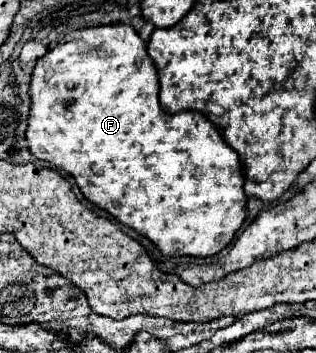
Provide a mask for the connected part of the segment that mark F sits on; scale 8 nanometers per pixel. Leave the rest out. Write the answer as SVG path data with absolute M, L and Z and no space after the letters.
M119 23L119 25L99 25L72 31L59 42L57 47L53 47L41 59L37 59L33 73L31 73L29 95L31 95L31 109L29 109L29 125L27 125L27 133L25 133L29 151L37 159L49 161L53 167L69 173L77 181L77 185L87 201L105 209L119 223L123 223L123 225L135 229L137 233L145 235L147 239L151 239L163 255L193 255L193 257L215 255L233 239L233 235L245 221L247 197L243 191L245 175L243 175L243 165L239 161L239 155L223 141L219 131L213 127L213 123L205 115L201 115L197 111L183 111L177 115L169 115L161 109L157 69L153 65L153 59L147 53L147 43L135 33L133 27Z

